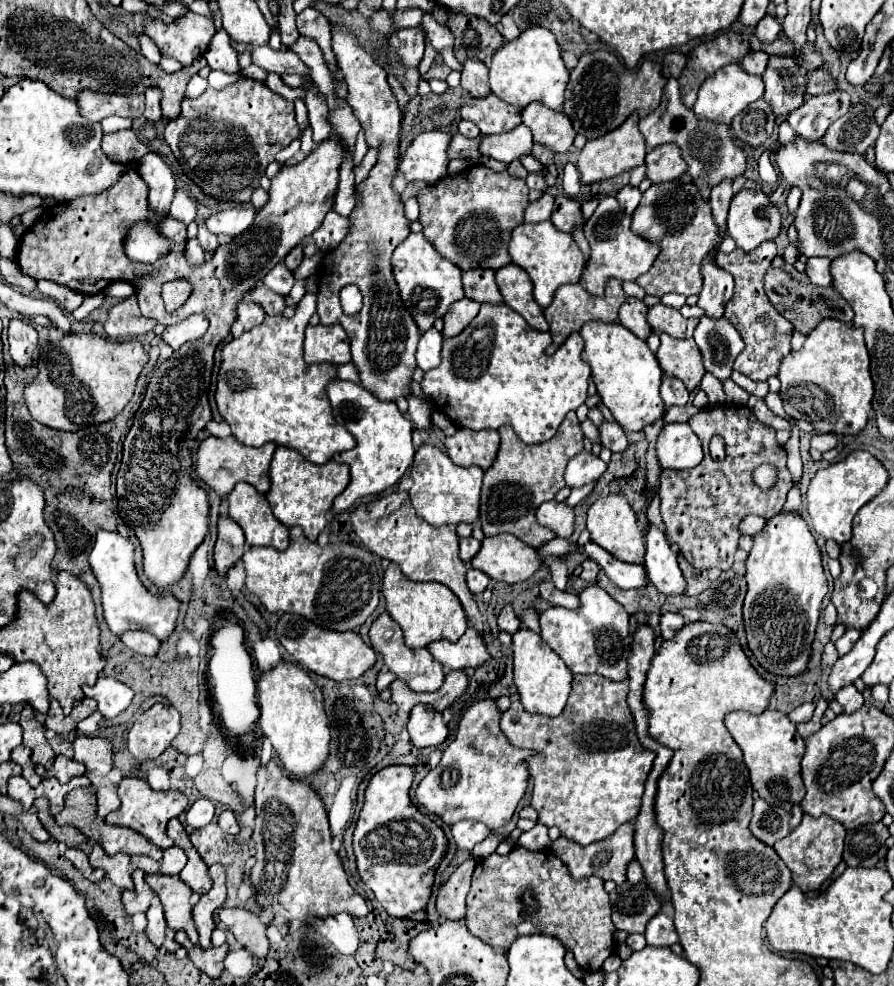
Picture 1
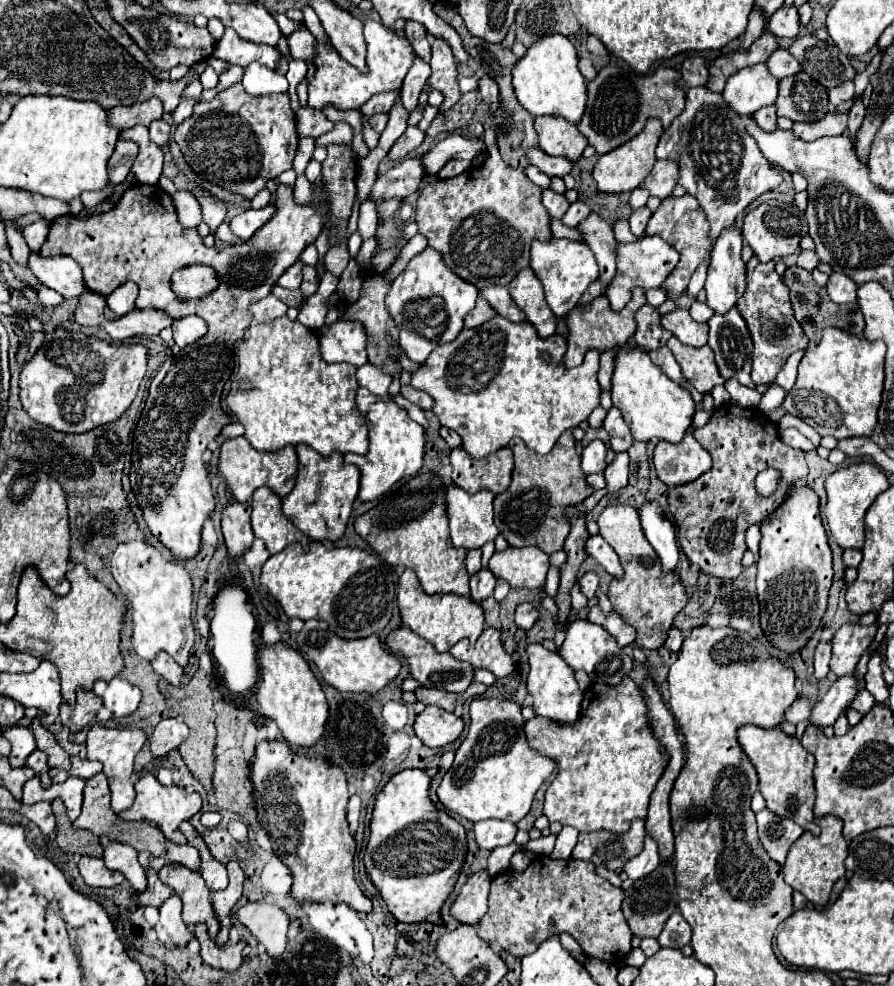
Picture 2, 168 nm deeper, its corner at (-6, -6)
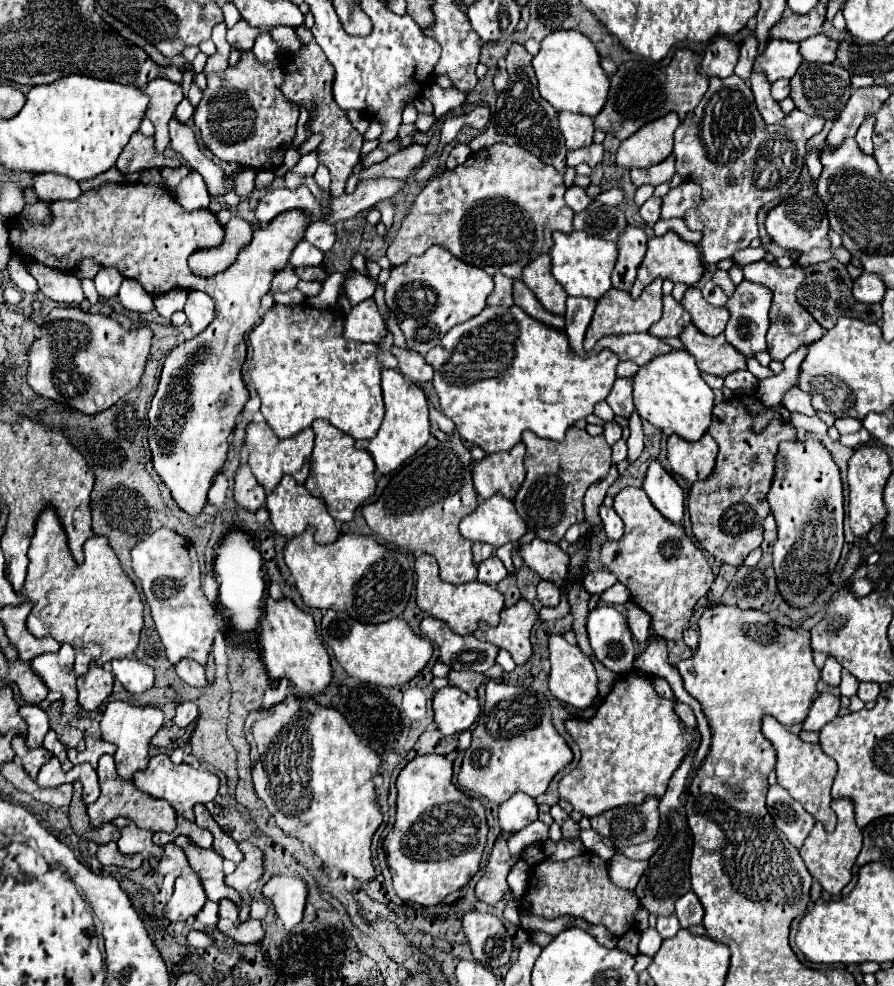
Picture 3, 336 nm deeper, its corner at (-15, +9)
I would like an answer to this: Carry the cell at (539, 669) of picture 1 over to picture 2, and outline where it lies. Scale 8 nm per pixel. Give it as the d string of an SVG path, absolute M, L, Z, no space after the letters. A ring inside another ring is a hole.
M530 643L526 647L526 653L530 661L530 673L526 683L528 683L528 693L532 695L534 713L554 719L558 723L574 723L578 719L582 701L582 691L578 689L574 671L564 663L564 659L558 653L544 649L540 643Z

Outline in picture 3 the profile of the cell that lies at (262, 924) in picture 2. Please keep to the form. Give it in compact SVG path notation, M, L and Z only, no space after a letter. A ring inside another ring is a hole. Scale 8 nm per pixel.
M273 876L263 886L263 896L275 906L277 916L283 920L285 928L293 928L303 920L303 910L307 902L307 882L295 876Z

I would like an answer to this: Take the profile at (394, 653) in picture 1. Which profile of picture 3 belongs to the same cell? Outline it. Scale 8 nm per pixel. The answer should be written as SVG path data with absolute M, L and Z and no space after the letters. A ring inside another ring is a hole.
M425 616L421 634L439 648L439 660L453 670L485 672L495 664L499 648L489 642L477 640L473 634L461 636L435 616Z

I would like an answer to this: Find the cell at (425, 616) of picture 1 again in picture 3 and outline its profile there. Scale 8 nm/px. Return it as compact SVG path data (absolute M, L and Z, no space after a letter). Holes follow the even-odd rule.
M421 554L415 560L415 572L417 572L417 606L423 612L447 622L455 632L473 634L479 622L499 624L499 614L503 610L503 594L499 590L493 590L491 586L477 580L461 584L461 586L443 582L439 578L437 560L431 554Z

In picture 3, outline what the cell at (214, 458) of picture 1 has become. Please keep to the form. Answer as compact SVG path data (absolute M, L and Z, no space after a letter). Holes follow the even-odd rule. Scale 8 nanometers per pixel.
M261 420L261 422L251 422L247 426L247 436L245 440L251 444L251 454L249 454L249 466L253 470L253 476L265 490L273 490L285 474L293 476L299 484L305 484L307 474L309 474L309 464L311 464L311 452L313 452L313 440L315 434L311 428L299 432L297 436L291 438L277 438L271 430L271 426Z

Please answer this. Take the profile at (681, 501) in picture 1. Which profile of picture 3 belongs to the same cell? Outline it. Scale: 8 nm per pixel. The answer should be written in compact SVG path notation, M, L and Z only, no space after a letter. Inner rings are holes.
M725 400L713 408L711 438L719 444L715 476L693 484L689 492L689 514L693 534L713 558L731 566L741 566L749 552L763 542L763 520L771 512L767 506L767 492L773 480L773 464L779 442L797 438L793 424L773 420L761 434L753 432L753 418L737 400Z

